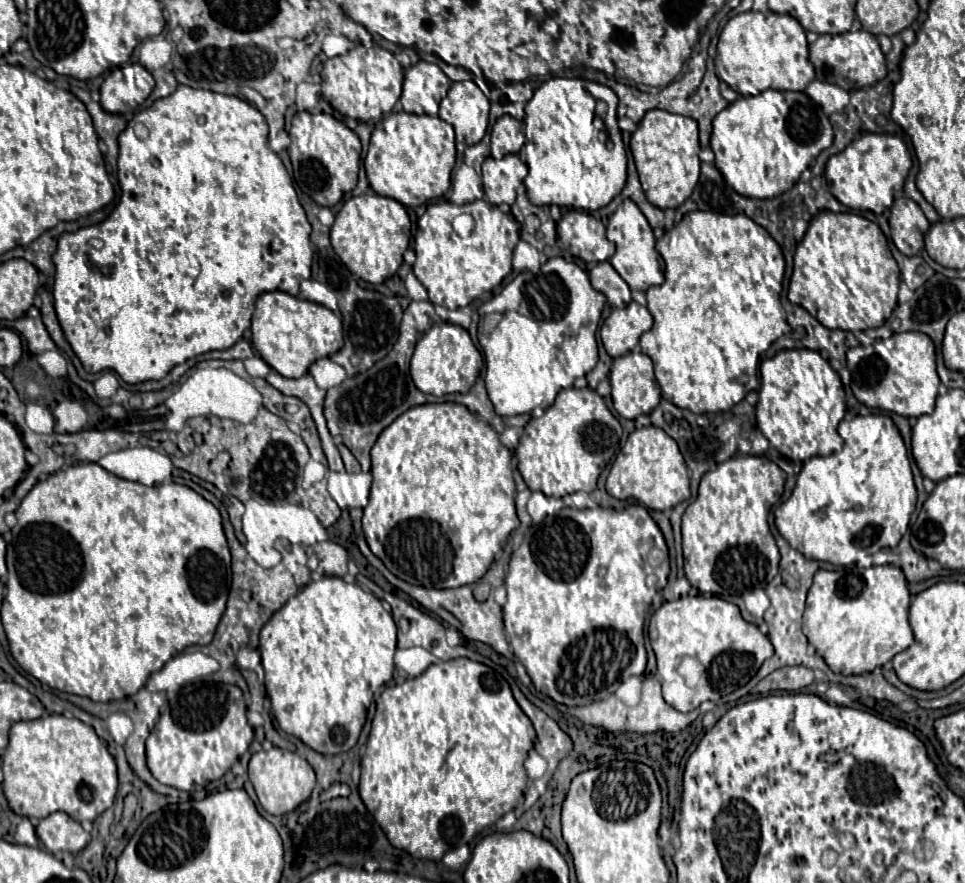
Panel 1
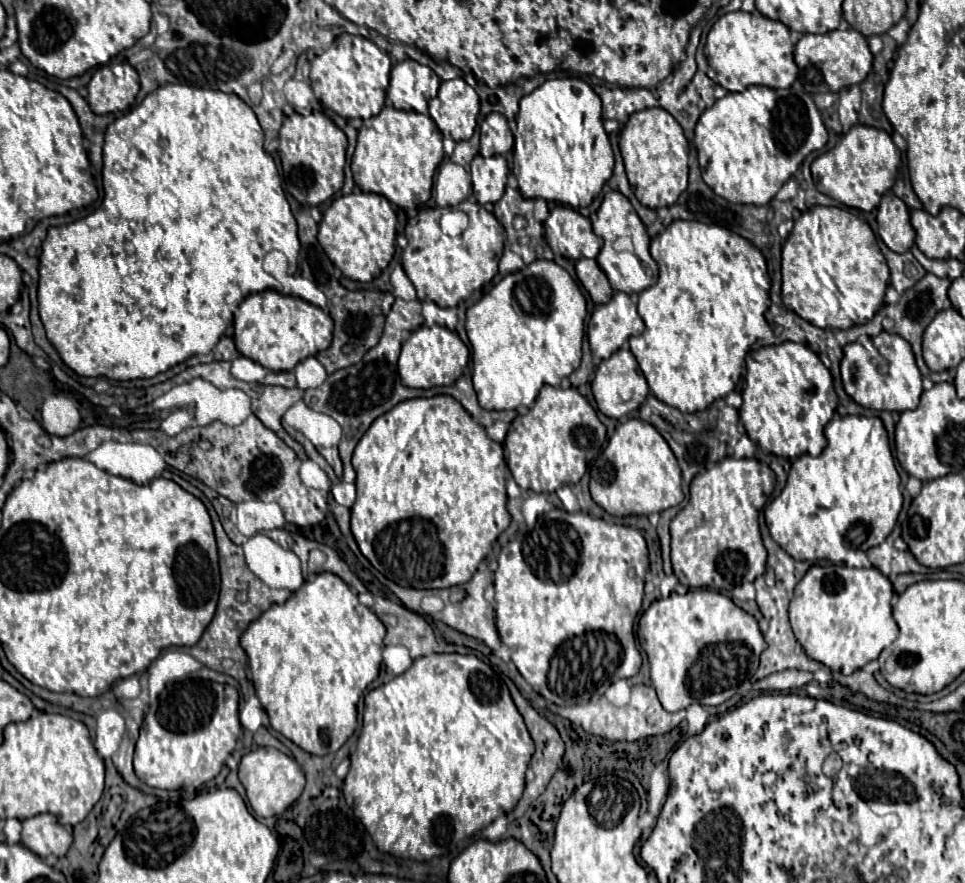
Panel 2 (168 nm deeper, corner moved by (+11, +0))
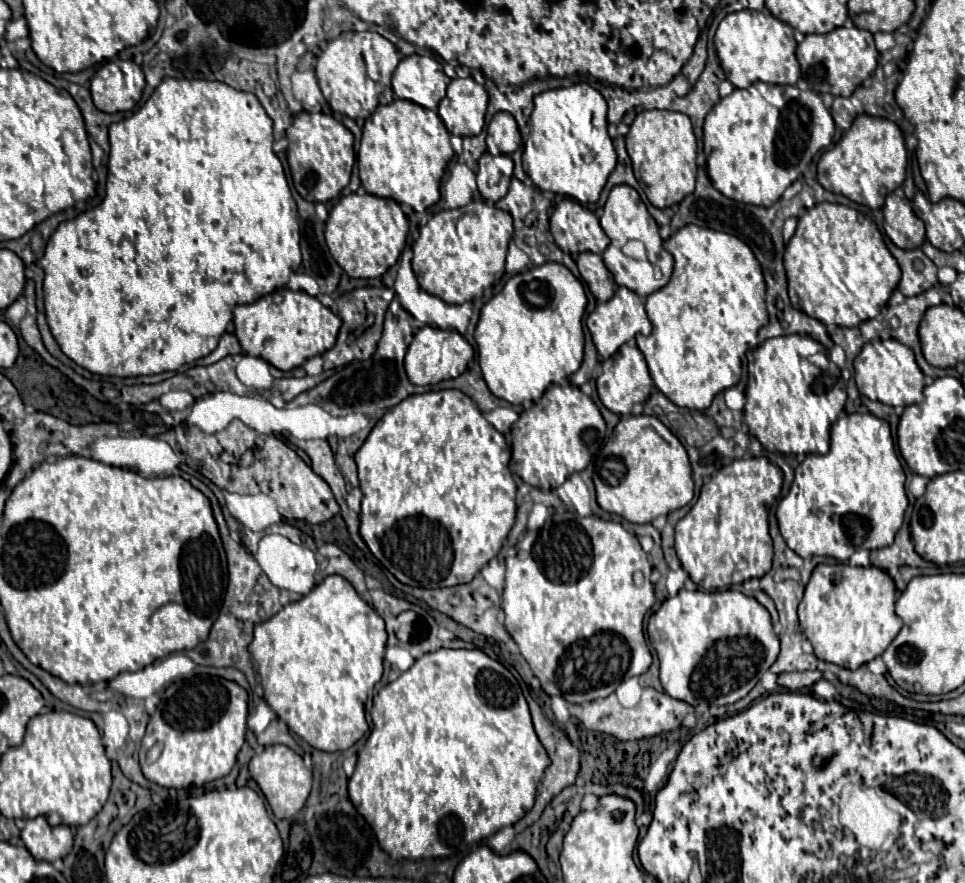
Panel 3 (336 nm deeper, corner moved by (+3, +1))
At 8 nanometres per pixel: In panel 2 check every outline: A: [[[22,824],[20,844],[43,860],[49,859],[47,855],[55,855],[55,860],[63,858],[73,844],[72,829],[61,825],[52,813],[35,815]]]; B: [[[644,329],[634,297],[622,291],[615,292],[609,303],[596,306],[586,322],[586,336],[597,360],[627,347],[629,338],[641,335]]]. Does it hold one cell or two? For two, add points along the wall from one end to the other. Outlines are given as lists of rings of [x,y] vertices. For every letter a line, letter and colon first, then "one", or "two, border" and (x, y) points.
A: one
B: one

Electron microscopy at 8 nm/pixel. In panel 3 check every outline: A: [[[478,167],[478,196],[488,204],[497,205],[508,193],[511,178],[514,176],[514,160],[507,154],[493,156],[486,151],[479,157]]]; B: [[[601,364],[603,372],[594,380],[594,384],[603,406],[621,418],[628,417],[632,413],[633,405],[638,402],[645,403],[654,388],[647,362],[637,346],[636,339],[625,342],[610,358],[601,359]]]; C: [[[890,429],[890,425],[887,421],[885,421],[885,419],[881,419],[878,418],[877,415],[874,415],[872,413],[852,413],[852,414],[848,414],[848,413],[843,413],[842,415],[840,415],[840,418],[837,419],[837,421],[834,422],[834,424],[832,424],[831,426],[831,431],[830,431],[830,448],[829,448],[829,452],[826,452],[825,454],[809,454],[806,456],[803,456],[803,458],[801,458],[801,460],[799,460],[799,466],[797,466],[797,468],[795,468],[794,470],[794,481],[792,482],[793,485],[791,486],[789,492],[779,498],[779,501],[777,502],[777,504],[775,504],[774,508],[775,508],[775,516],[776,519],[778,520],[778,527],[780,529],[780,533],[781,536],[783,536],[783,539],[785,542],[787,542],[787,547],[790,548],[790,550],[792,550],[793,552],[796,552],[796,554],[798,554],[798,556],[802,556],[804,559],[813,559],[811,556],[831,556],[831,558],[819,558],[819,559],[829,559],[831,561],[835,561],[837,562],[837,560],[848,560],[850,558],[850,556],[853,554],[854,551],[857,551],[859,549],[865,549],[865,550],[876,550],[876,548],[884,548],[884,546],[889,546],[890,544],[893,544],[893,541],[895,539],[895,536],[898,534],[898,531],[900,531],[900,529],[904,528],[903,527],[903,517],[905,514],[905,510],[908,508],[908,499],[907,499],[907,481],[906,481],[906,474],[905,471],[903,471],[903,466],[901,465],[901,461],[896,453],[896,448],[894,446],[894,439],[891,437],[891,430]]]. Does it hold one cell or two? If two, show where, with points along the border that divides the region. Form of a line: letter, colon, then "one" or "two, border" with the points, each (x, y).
A: one
B: one
C: one

